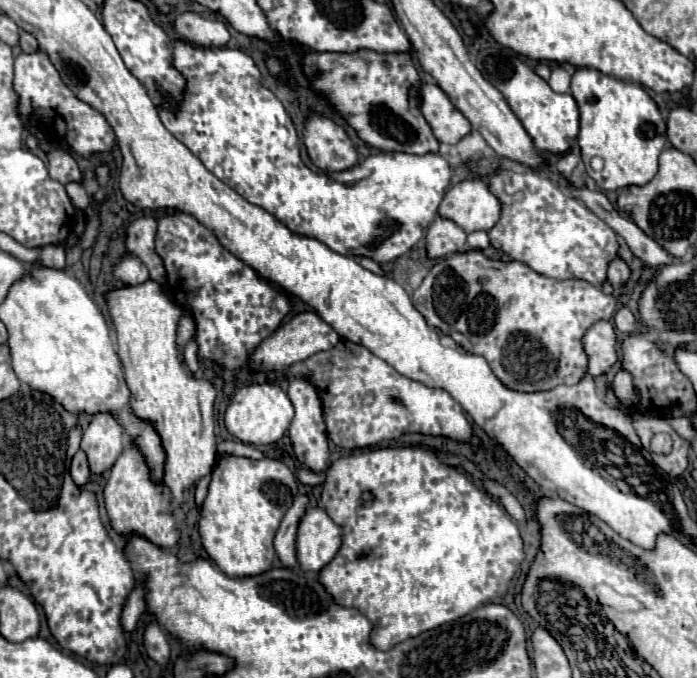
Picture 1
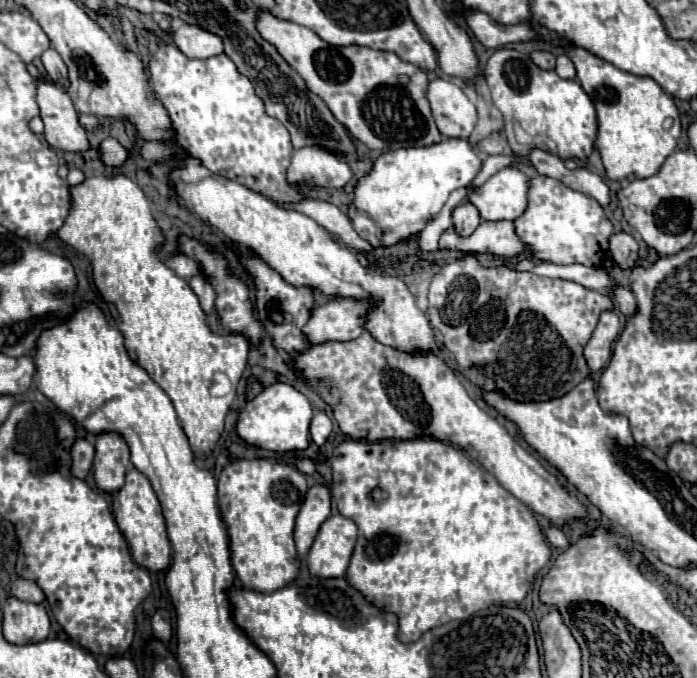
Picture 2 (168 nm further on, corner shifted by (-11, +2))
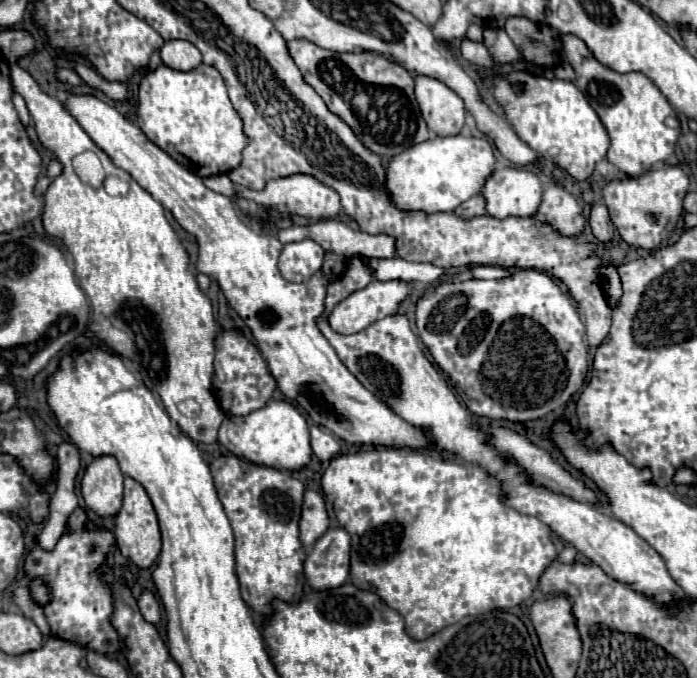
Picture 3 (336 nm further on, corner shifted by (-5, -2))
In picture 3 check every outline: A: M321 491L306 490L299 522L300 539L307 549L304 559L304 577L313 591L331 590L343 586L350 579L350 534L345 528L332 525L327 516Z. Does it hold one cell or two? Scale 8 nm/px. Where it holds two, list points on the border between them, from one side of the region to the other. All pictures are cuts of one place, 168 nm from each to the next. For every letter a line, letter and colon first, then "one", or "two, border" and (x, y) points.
A: two, border (331, 524), (319, 537), (309, 550)

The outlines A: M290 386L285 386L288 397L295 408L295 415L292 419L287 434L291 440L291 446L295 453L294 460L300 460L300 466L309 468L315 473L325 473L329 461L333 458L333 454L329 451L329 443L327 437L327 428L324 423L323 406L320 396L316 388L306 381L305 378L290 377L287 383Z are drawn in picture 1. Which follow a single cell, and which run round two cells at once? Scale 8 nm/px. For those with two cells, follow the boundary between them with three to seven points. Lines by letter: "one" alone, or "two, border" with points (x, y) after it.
A: one

